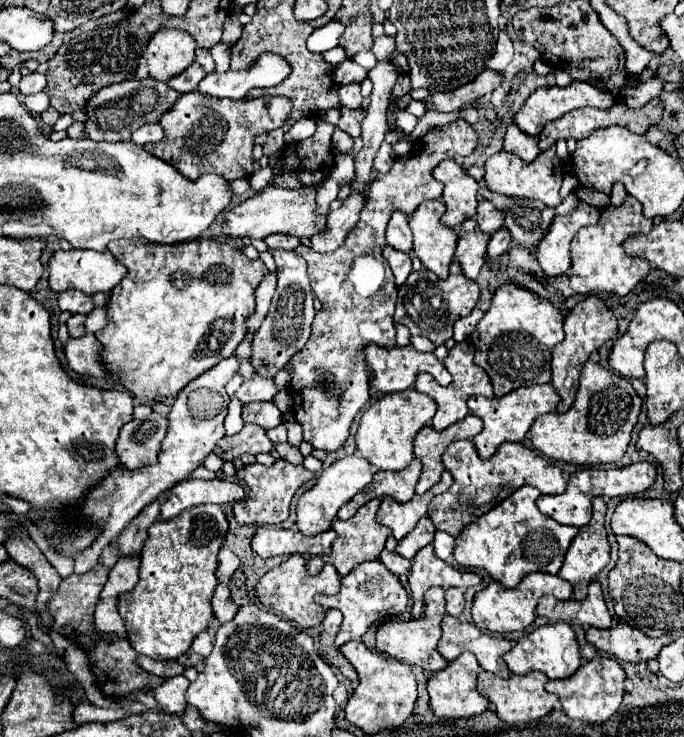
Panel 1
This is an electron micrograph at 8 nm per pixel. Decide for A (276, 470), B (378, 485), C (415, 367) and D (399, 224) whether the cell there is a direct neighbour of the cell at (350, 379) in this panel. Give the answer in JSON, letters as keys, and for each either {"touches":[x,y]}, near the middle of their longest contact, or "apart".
{"A":"apart","B":"apart","C":{"touches":[365,360]},"D":{"touches":[389,220]}}

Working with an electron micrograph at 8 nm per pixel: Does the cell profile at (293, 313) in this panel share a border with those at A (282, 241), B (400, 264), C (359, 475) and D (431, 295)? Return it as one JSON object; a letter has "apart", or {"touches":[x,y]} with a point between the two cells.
{"A":{"touches":[283,249]},"B":"apart","C":"apart","D":"apart"}

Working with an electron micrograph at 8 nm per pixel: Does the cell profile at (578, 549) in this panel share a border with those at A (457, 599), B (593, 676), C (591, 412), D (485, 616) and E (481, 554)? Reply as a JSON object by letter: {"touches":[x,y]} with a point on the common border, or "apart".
{"A":"apart","B":"apart","C":"apart","D":{"touches":[568,582]},"E":{"touches":[566,550]}}

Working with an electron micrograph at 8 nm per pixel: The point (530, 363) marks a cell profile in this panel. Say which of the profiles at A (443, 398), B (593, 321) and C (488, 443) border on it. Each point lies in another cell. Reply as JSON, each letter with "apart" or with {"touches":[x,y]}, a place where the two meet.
{"A":{"touches":[480,366]},"B":{"touches":[554,346]},"C":{"touches":[521,386]}}

